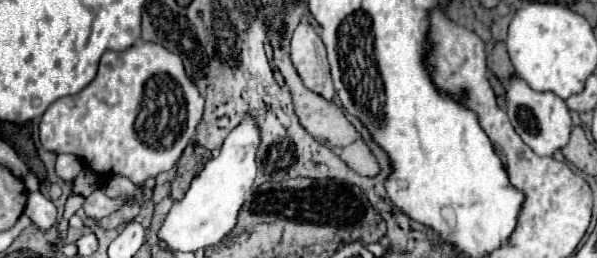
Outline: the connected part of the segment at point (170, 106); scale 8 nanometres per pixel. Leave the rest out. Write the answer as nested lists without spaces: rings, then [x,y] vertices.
[[[136,43],[126,51],[108,51],[100,59],[94,81],[80,93],[54,101],[40,121],[40,143],[52,153],[72,153],[80,157],[104,183],[110,175],[124,175],[132,183],[144,183],[162,171],[172,169],[184,147],[196,133],[202,117],[204,97],[186,77],[182,59],[156,43]]]

